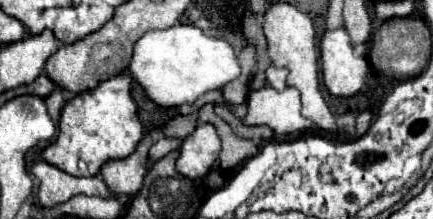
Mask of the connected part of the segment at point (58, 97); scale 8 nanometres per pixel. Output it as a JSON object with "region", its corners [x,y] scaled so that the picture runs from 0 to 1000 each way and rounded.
{"region":[[[127,402],[127,411],[104,447],[104,475],[109,475],[109,511],[113,511],[118,548],[132,566],[132,557],[136,557],[136,511],[141,511],[141,493],[145,493],[145,475],[150,475],[145,429],[141,429],[141,402]]]}

